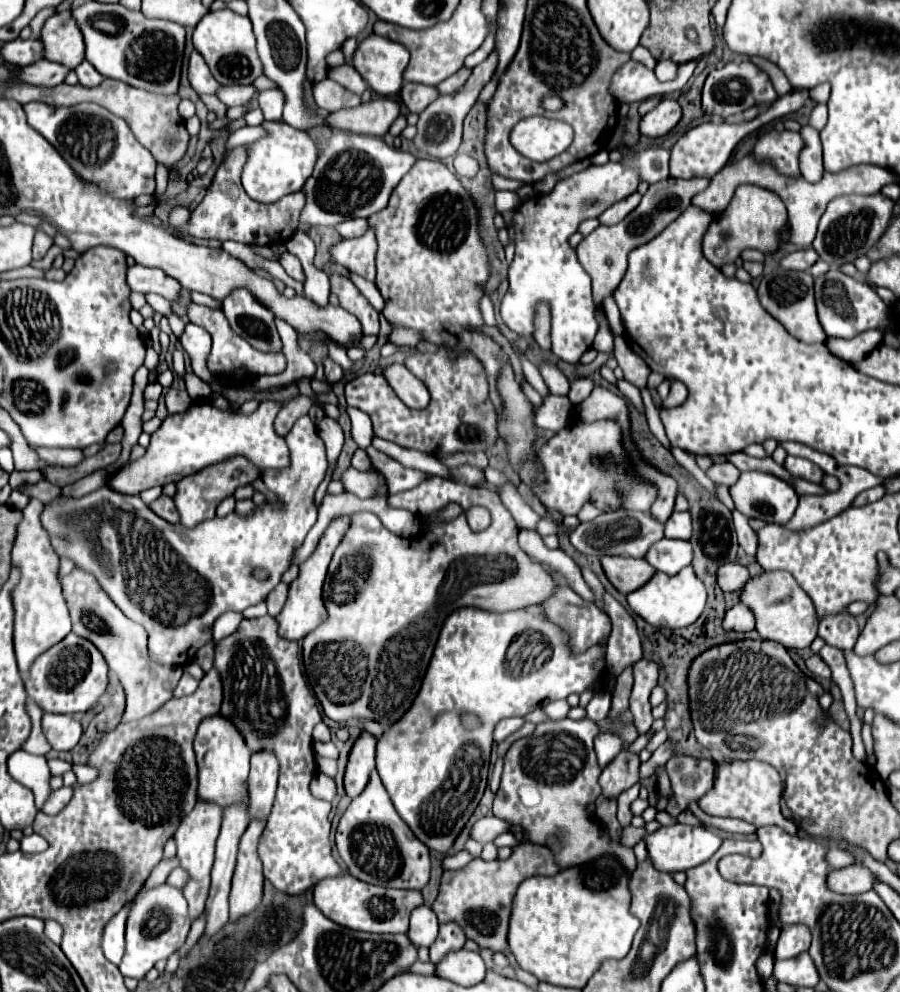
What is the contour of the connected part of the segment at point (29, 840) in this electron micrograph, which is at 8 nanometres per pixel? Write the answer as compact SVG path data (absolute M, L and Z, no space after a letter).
M33 833L33 835L21 839L21 849L25 853L39 853L39 851L45 851L47 849L47 841L41 835Z

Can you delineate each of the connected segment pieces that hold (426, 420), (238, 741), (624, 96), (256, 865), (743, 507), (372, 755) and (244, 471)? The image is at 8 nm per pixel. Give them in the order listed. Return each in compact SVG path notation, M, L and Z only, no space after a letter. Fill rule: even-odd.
M447 347L437 351L415 353L405 361L405 367L419 377L431 393L431 405L425 411L409 409L391 389L383 375L363 373L345 385L347 405L365 411L373 421L373 433L407 449L417 449L429 455L487 451L499 439L497 415L489 399L489 377L485 367L469 351L451 359Z
M223 715L205 717L199 723L193 749L195 749L197 765L199 765L199 797L205 801L213 801L221 807L227 807L239 801L245 793L251 751L245 739L241 737L241 733L237 731L237 727L233 727L233 721Z
M627 61L613 73L611 83L609 83L609 93L619 103L635 103L647 97L681 91L692 77L696 66L695 61L681 64L676 79L669 83L662 83L657 81L653 71L641 67L641 63Z
M253 819L241 837L233 887L229 895L231 919L239 919L241 915L247 915L249 911L253 911L253 907L257 907L257 903L261 903L263 865L257 857L257 845L263 829L265 829L265 821Z
M761 471L741 473L739 483L731 487L731 497L743 515L779 525L793 517L799 499L789 483Z
M361 731L361 735L355 739L349 751L349 761L345 767L343 783L351 799L357 797L365 789L365 783L369 781L369 771L373 771L373 767L376 767L376 745L375 735Z
M241 455L225 459L223 463L213 463L213 465L197 471L193 475L187 475L185 479L181 479L177 483L177 493L175 493L175 505L177 505L179 515L181 515L181 525L193 527L205 519L213 519L217 505L225 497L231 497L237 487L251 485L259 477L261 477L261 471L249 459L245 459Z

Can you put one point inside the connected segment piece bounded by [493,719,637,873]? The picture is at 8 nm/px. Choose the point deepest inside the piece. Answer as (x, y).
(548, 780)

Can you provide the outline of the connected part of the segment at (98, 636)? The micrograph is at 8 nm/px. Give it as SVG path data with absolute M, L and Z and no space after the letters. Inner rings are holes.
M73 569L69 575L61 579L63 583L63 597L67 601L71 621L73 621L73 633L81 635L83 639L89 639L105 657L111 671L115 671L125 687L127 693L127 709L123 715L123 723L137 721L153 711L157 711L163 703L171 699L173 687L177 687L181 679L181 667L161 667L157 663L151 663L151 659L145 653L145 629L131 619L127 619L117 605L105 595L105 591L99 587L97 579L93 575Z

